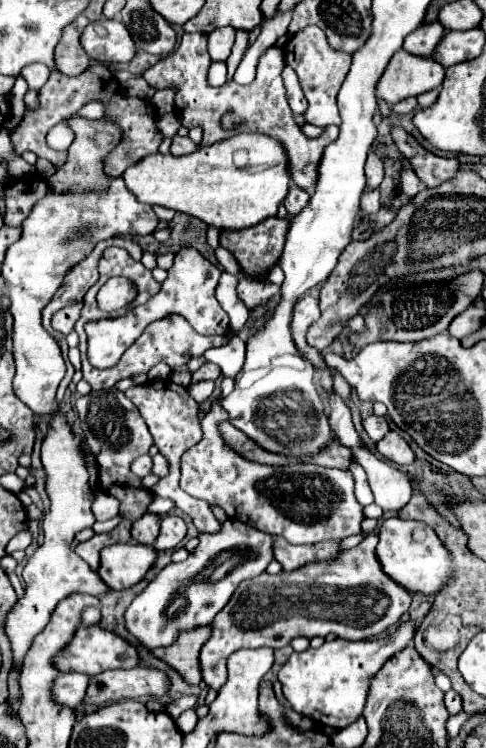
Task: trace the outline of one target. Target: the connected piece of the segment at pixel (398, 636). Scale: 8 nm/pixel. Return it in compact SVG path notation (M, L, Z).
M408 622L400 624L396 632L386 640L360 640L350 642L336 638L332 642L324 642L318 650L308 648L304 652L294 652L288 662L280 668L278 680L282 684L284 698L302 716L308 716L324 726L344 728L356 722L362 716L366 694L370 692L370 682L374 674L384 666L384 662L406 648L416 634L418 624Z

